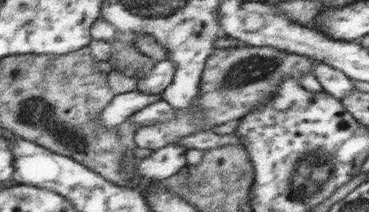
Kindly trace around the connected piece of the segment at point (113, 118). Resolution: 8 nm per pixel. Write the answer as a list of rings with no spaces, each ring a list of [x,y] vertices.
[[[138,89],[132,92],[117,94],[115,99],[111,101],[111,105],[108,105],[107,109],[100,113],[98,117],[100,119],[100,127],[109,127],[110,129],[119,127],[123,121],[127,121],[128,117],[137,113],[140,109],[161,100],[164,100],[162,93],[149,95]]]

